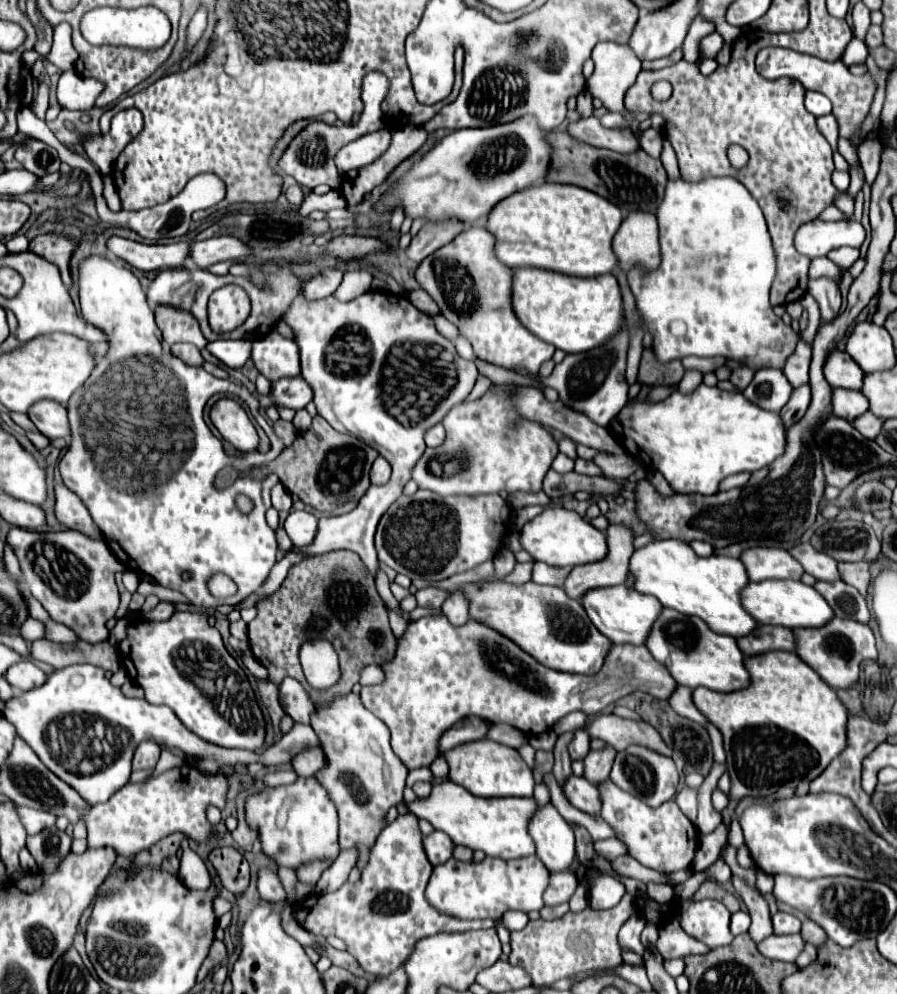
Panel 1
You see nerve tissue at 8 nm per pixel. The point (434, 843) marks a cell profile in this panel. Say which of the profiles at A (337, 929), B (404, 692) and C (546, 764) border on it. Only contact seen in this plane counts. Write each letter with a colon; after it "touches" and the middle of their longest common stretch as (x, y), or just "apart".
A: touches (426, 853)
B: apart
C: apart

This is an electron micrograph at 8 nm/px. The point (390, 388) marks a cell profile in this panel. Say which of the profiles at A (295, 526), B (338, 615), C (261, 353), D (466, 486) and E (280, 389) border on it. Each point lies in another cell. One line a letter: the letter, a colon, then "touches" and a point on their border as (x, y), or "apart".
A: touches (311, 540)
B: touches (348, 550)
C: touches (299, 356)
D: touches (417, 462)
E: touches (309, 385)

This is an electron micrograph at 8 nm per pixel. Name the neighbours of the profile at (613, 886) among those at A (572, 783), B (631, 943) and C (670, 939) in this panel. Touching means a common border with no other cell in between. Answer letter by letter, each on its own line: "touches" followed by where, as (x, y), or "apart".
A: apart
B: apart
C: apart

